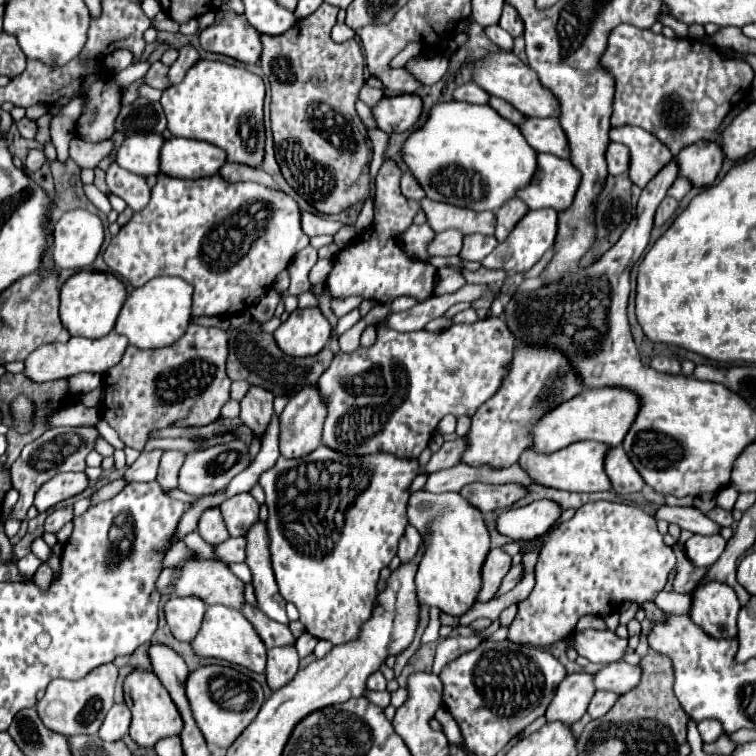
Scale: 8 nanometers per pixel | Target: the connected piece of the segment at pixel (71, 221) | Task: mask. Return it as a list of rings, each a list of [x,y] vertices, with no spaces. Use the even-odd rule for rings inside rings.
[[[87,210],[65,212],[53,224],[53,258],[61,270],[85,270],[97,258],[105,240],[105,226],[99,216]]]

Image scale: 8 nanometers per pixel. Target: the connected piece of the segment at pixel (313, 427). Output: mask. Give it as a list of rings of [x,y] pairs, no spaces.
[[[317,384],[303,386],[281,414],[281,454],[301,458],[321,444],[327,402]]]

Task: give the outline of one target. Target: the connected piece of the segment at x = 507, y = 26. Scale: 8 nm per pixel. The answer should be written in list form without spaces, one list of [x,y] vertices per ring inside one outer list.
[[[505,4],[503,6],[503,14],[501,14],[501,20],[499,20],[501,28],[507,30],[513,38],[519,36],[523,32],[523,22],[521,22],[521,16],[517,14],[517,10],[511,6],[511,4]]]

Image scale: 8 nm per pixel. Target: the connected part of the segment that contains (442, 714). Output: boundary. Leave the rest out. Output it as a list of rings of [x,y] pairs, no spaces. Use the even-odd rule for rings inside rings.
[[[441,707],[436,712],[435,719],[442,725],[443,733],[446,735],[448,741],[461,747],[463,745],[463,738],[460,728],[451,714],[445,708]]]

